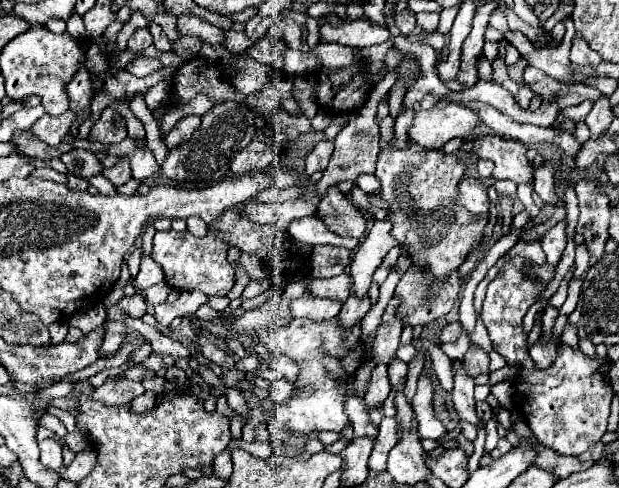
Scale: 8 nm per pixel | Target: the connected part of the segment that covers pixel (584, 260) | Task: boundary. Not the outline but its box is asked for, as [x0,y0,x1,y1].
[571,243,591,279]

